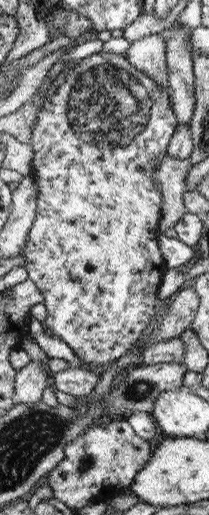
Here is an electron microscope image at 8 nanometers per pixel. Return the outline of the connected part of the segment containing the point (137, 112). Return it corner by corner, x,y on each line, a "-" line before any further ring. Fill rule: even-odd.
100,51
95,55
75,62
77,65
69,69
61,87
55,91
45,105
38,111
38,117
32,129
31,146
35,150
33,155
32,178
39,189
37,193
37,212
24,248
25,270
43,294
43,304
46,306
45,326
53,330
59,339
69,344
75,355
90,366
89,370
98,370
118,360
130,348
143,339
151,318
162,302
158,298
158,288
167,267
158,245
158,224
161,220
162,194
154,178
155,166
165,156
171,136
177,130
178,120
172,109
169,89
163,89
155,79
147,73
137,69
129,63
127,56

